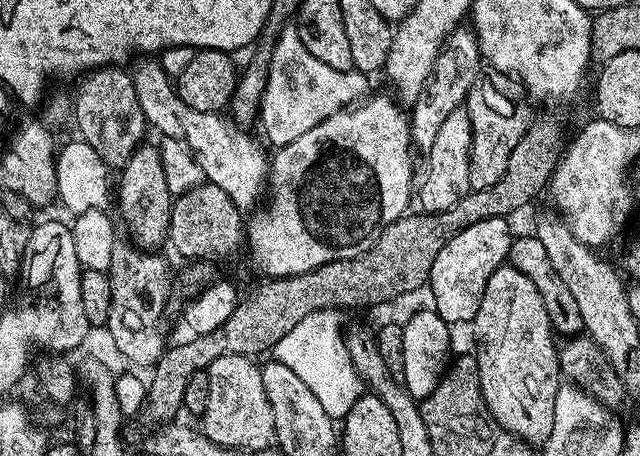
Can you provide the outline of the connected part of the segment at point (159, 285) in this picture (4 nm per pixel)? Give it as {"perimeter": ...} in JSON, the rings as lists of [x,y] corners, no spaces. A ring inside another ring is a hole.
{"perimeter":[[[126,239],[114,243],[106,275],[108,279],[108,335],[132,363],[151,368],[166,350],[160,322],[168,303],[168,269],[162,255],[140,251]]]}

